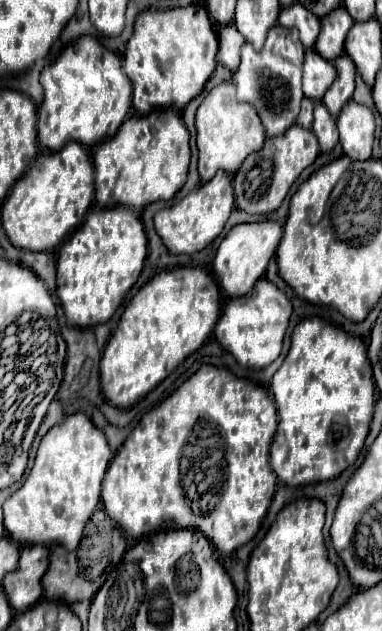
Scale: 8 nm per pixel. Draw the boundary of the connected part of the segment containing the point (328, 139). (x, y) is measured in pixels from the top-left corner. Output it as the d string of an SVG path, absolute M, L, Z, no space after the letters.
M315 101L315 113L313 113L313 125L311 125L313 133L319 139L319 147L321 151L331 151L337 141L339 141L339 133L337 133L337 121L335 117L325 109L325 105L321 101Z

